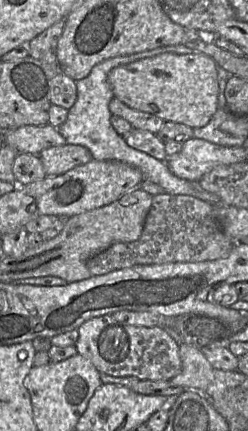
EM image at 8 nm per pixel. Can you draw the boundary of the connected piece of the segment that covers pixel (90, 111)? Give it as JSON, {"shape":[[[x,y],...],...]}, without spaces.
{"shape":[[[185,45],[160,46],[152,50],[146,50],[129,55],[112,57],[96,64],[89,75],[76,81],[77,99],[75,104],[68,110],[66,121],[57,129],[69,144],[76,144],[86,147],[92,154],[93,159],[104,161],[114,160],[126,163],[138,168],[143,175],[143,181],[150,181],[161,186],[168,194],[184,194],[216,204],[216,199],[209,192],[203,190],[198,181],[189,181],[174,175],[168,168],[166,162],[132,148],[127,144],[125,138],[119,135],[111,124],[112,113],[109,103],[114,96],[111,85],[108,81],[109,72],[120,65],[125,65],[143,58],[153,57],[161,53],[201,53]]]}

